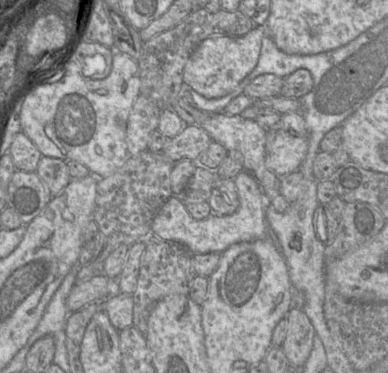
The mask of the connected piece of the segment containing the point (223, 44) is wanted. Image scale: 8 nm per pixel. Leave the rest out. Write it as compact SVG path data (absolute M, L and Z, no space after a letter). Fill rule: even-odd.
M255 26L239 37L211 35L193 51L185 64L183 81L208 99L221 98L232 92L256 67L262 47L265 26Z

